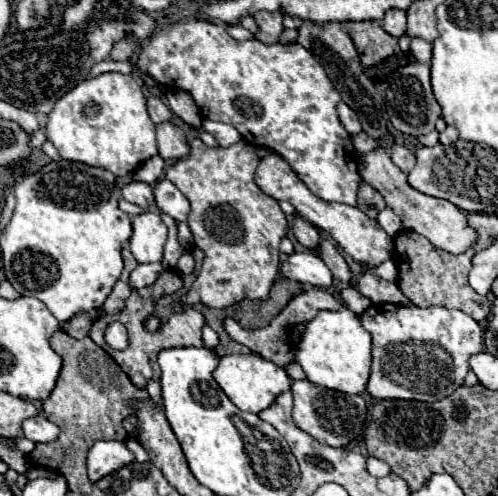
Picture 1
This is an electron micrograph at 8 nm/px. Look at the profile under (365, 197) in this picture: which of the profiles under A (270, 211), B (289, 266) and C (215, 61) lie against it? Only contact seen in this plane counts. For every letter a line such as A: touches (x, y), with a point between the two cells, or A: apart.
A: apart
B: apart
C: touches (357, 193)

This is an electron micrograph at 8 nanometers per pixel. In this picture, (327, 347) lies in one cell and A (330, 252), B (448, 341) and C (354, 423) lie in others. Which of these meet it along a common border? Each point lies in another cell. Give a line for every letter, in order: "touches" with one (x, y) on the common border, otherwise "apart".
A: apart
B: touches (370, 350)
C: touches (331, 389)

